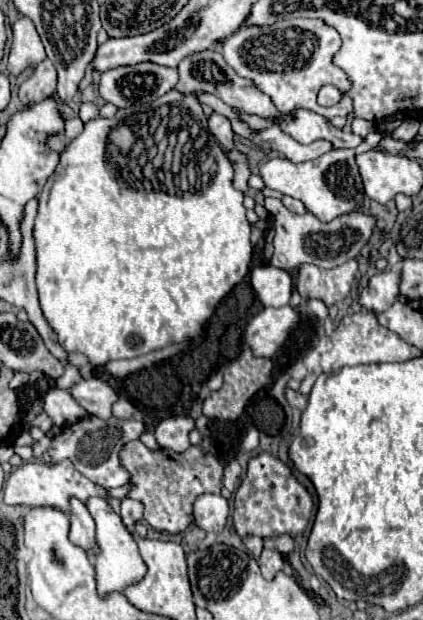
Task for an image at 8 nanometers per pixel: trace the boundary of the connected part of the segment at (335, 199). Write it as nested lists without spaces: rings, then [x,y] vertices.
[[[369,133],[367,137],[363,137],[361,145],[355,149],[335,149],[331,153],[325,153],[323,157],[317,157],[305,163],[293,163],[293,161],[287,161],[285,157],[275,157],[275,159],[265,161],[259,167],[259,175],[269,189],[275,189],[283,195],[299,199],[305,205],[305,209],[311,211],[317,219],[331,221],[343,213],[349,213],[361,207],[363,183],[359,177],[359,167],[357,167],[355,157],[357,153],[375,149],[379,141],[381,141],[379,133]]]

